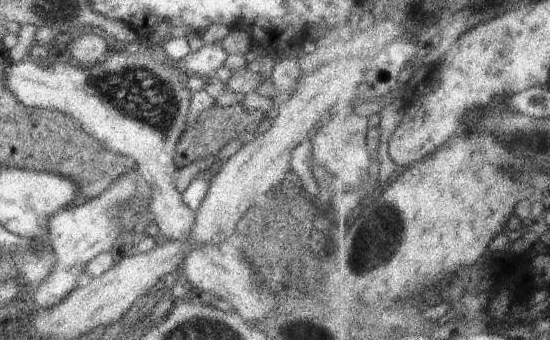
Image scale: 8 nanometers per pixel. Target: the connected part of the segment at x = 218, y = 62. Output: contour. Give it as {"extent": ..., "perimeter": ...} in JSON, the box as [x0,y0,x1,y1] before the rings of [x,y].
{"extent":[175,42,228,79],"perimeter":[[[220,42],[216,45],[204,46],[196,52],[191,51],[184,59],[175,63],[175,66],[185,78],[206,75],[211,79],[215,71],[224,67],[227,57],[228,54]]]}

